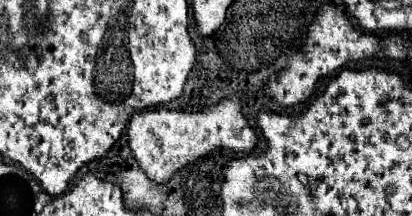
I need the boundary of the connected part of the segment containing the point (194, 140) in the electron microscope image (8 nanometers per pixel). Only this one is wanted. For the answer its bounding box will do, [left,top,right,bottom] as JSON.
[128,95,256,183]

